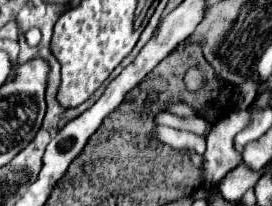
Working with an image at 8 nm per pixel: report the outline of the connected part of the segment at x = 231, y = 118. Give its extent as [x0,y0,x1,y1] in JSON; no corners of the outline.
[201,110,251,182]

